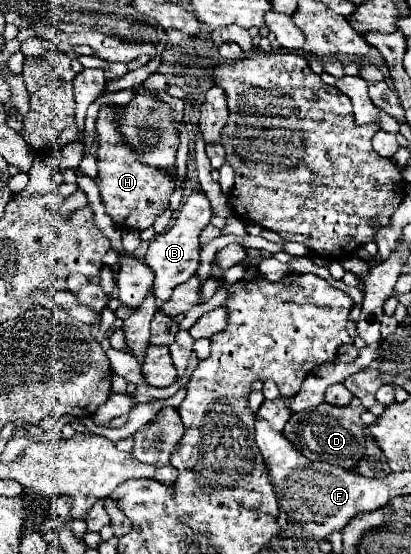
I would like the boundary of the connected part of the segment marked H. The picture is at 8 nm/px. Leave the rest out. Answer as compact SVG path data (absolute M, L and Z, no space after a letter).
M102 108L96 120L98 130L98 176L94 184L100 190L104 208L108 216L116 224L126 224L134 230L146 230L154 224L154 220L168 208L170 196L174 192L176 170L162 172L152 166L142 164L130 146L122 142L122 136L114 128L114 112L110 108Z

